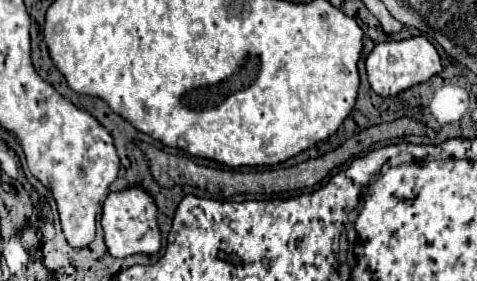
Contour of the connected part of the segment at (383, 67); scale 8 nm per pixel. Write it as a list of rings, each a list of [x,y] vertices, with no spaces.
[[[414,36],[408,40],[390,40],[380,42],[374,46],[374,50],[366,56],[366,76],[372,86],[372,90],[380,96],[396,96],[398,92],[412,88],[420,82],[426,82],[430,76],[438,74],[442,70],[442,60],[434,44],[424,36]]]

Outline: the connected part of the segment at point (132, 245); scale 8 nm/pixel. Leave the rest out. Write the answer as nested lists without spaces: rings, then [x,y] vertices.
[[[142,184],[130,186],[126,190],[110,192],[104,200],[102,210],[102,228],[104,228],[104,240],[108,246],[108,252],[118,258],[126,258],[130,254],[156,254],[160,250],[160,230],[158,230],[158,206],[144,190]]]

